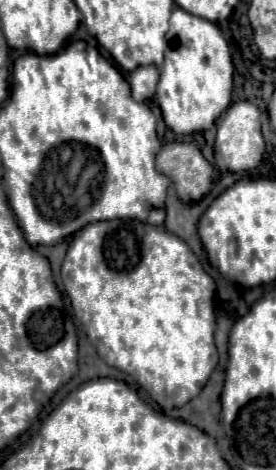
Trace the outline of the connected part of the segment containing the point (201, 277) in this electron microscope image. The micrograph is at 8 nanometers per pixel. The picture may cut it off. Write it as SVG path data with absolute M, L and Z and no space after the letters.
M123 219L97 221L93 225L85 225L85 229L77 231L73 235L73 241L71 241L67 255L63 259L63 265L61 265L61 277L63 277L65 291L71 299L75 317L81 321L89 341L93 343L99 357L107 365L117 367L117 369L125 371L127 375L131 375L141 385L141 389L145 389L151 395L151 399L161 405L163 411L183 407L187 401L191 401L193 397L197 397L201 393L201 389L205 387L209 375L213 373L213 369L217 365L217 347L215 347L215 339L213 339L213 333L215 333L215 313L213 313L215 283L207 275L207 271L201 267L199 259L195 257L195 253L189 249L189 245L183 239L169 233L165 227L153 227L149 223L141 223L141 221L135 221L135 219L133 221L123 221Z

